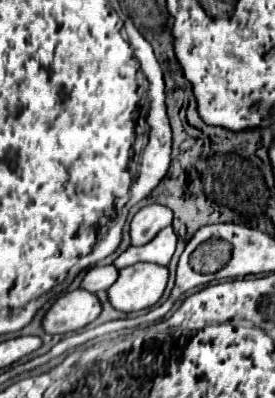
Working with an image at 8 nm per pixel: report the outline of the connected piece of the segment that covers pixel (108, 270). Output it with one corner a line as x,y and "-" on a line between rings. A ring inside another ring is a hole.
100,264
86,272
86,276
80,282
80,288
96,294
100,290
108,290
110,284
116,282
116,278
118,278
118,270
112,264

